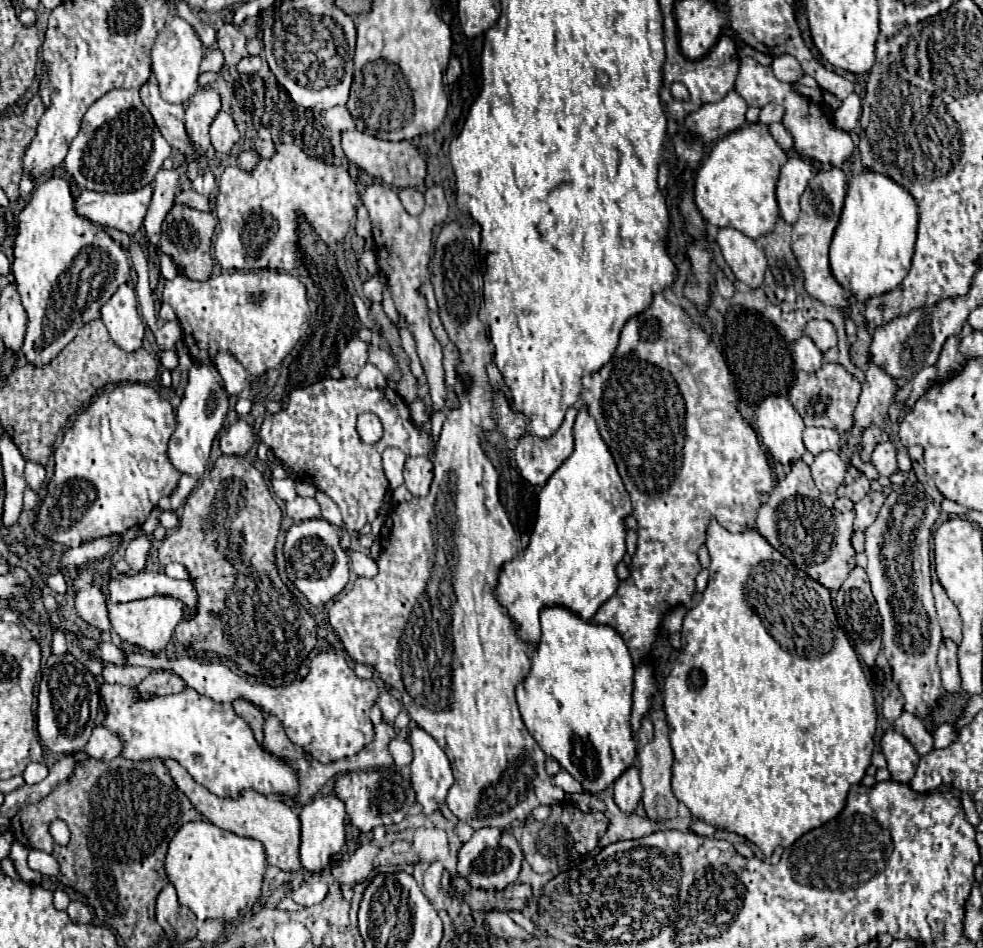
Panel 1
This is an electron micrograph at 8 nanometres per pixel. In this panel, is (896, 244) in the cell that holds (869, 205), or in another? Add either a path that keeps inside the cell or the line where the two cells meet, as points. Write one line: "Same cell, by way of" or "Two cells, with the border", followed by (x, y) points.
Same cell, by way of (882, 225)

